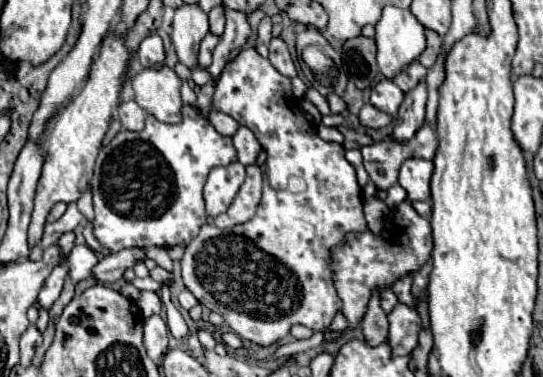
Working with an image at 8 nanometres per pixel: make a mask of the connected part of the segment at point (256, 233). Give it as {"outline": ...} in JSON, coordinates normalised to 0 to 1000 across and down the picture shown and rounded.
{"outline":[[[468,127],[449,133],[409,186],[390,281],[427,308],[438,329],[460,340],[483,393],[494,403],[494,424],[483,443],[483,531],[464,584],[424,610],[442,637],[420,631],[420,605],[405,610],[394,594],[372,599],[368,621],[343,653],[331,690],[339,753],[368,806],[390,828],[401,828],[427,881],[471,918],[508,912],[541,859],[556,859],[578,881],[597,881],[626,822],[626,790],[615,769],[611,721],[604,711],[608,663],[619,658],[641,615],[670,615],[678,605],[667,568],[667,504],[656,483],[656,456],[634,419],[634,393],[626,382],[593,371],[582,355],[582,340],[575,340],[560,313],[545,260],[538,255],[534,207],[519,202]]]}

